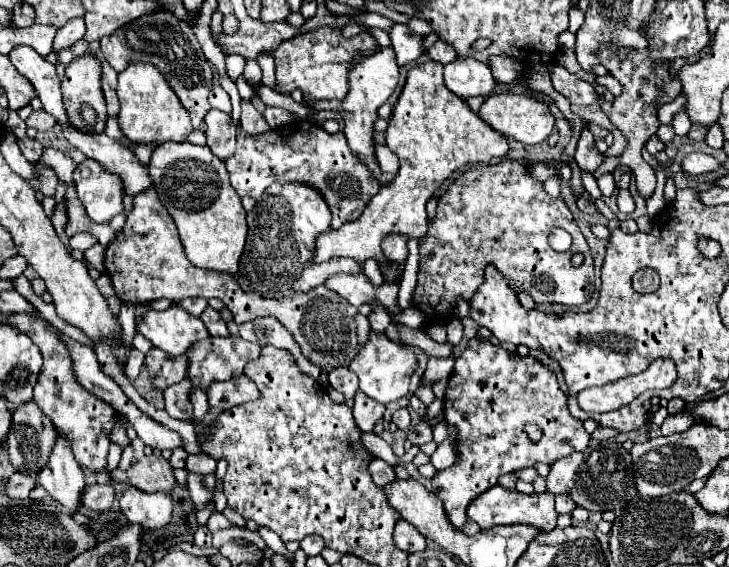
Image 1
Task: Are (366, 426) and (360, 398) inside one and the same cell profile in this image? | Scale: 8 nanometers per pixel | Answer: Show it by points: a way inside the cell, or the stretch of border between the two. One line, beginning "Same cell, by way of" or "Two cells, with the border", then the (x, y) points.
Same cell, by way of (360, 410)

